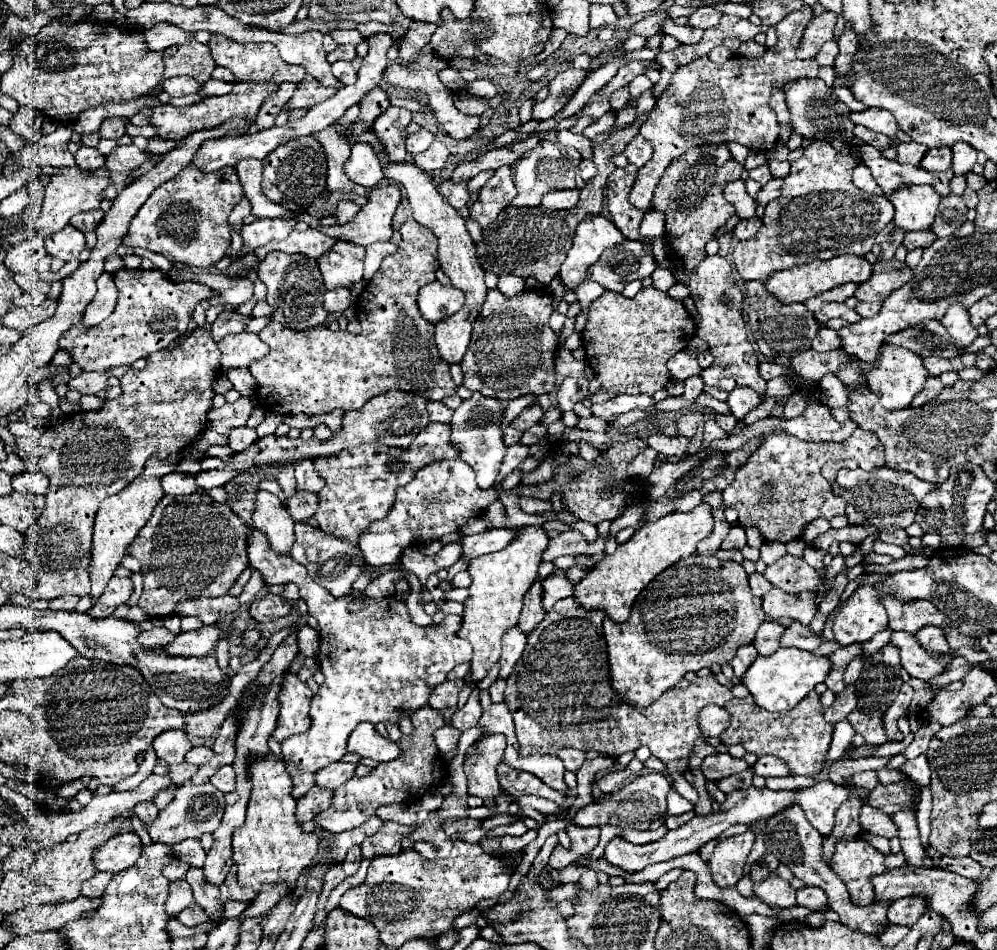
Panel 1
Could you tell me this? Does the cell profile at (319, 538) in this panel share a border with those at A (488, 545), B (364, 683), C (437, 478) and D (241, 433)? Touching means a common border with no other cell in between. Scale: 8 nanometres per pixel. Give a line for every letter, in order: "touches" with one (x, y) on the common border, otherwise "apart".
A: apart
B: touches (314, 580)
C: touches (362, 553)
D: apart

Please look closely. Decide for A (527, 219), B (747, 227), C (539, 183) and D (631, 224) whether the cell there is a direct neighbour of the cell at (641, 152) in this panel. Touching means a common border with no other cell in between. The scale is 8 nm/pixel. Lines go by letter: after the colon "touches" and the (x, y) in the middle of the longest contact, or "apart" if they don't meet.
A: touches (628, 142)
B: apart
C: apart
D: touches (634, 165)

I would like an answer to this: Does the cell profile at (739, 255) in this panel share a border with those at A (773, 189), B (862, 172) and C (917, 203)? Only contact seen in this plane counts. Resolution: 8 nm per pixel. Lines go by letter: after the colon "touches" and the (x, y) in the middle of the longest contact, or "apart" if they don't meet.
A: touches (778, 196)
B: touches (859, 187)
C: touches (893, 208)

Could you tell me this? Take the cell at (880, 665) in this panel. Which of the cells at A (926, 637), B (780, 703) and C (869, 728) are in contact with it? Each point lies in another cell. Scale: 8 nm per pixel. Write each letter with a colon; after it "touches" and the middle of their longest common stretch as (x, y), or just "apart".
A: apart
B: apart
C: touches (867, 713)

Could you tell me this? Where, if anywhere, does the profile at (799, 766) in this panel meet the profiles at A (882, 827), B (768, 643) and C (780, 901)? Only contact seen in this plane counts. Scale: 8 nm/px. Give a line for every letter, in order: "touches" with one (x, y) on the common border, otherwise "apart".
A: apart
B: apart
C: apart

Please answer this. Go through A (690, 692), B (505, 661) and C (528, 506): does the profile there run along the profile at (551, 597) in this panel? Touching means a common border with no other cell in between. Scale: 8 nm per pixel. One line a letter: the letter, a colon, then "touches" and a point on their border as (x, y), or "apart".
A: touches (558, 600)
B: apart
C: apart

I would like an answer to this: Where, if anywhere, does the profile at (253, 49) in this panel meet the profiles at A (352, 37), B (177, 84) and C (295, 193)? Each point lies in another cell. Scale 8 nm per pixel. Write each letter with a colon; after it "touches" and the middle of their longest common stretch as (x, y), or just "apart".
A: apart
B: apart
C: apart

